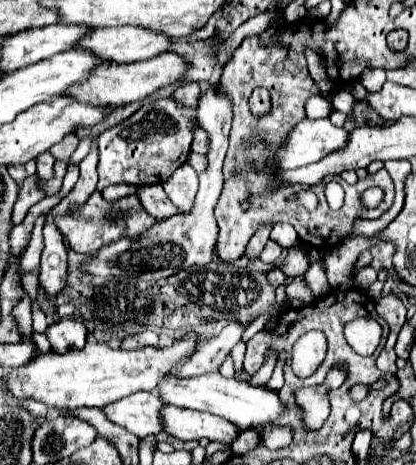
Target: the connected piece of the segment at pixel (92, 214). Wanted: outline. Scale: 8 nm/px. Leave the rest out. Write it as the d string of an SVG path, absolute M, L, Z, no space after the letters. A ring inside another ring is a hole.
M95 191L85 205L65 213L65 215L57 215L55 217L55 227L61 231L65 245L69 245L73 251L77 253L85 253L91 255L93 251L97 251L97 247L103 247L107 243L119 241L123 237L135 237L141 235L143 231L147 231L153 223L157 223L157 219L153 219L151 215L147 215L147 211L137 211L137 215L129 215L129 219L119 219L117 223L105 223L105 211L109 211L109 203L101 197L99 191Z

